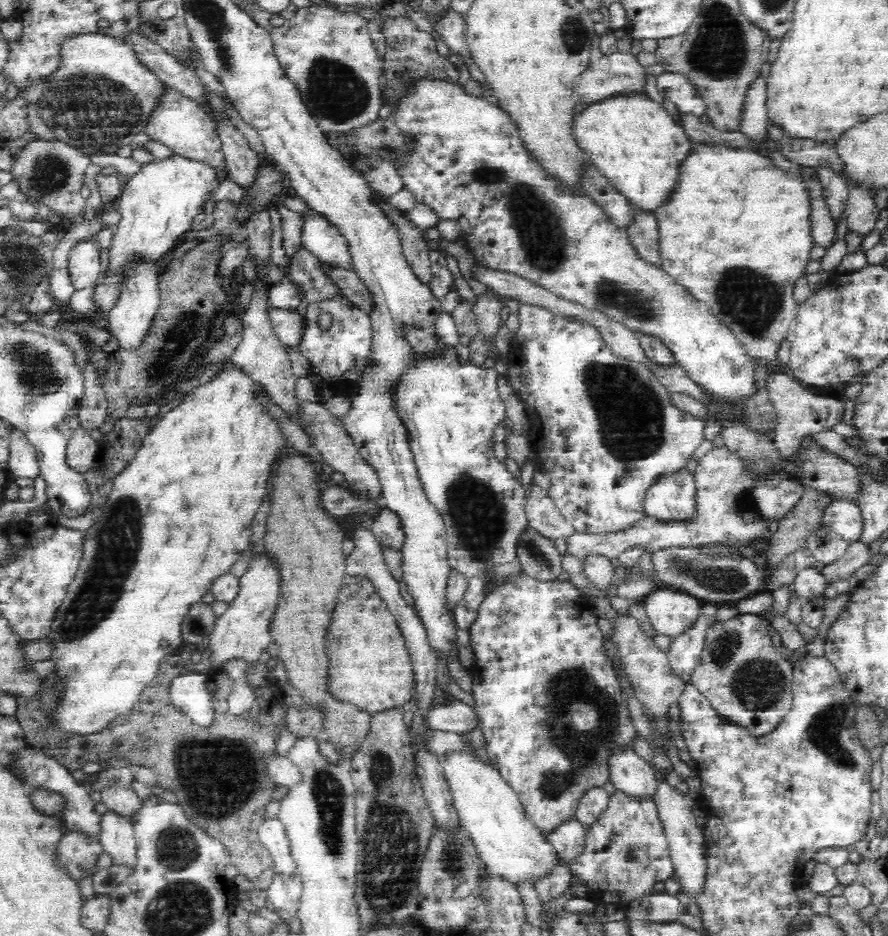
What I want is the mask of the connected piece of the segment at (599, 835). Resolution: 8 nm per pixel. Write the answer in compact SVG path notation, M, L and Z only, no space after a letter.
M615 788L609 795L608 807L596 820L584 828L584 848L582 852L568 862L572 878L586 887L586 891L592 892L592 898L605 904L618 904L618 902L630 902L653 893L653 886L658 882L665 882L673 876L670 851L667 845L665 832L663 831L658 810L653 798L638 798L630 796Z

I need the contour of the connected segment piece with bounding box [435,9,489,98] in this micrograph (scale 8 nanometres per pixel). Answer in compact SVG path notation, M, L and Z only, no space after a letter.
M450 9L447 13L444 13L443 17L437 22L435 31L441 36L441 40L449 48L451 54L459 54L461 56L471 77L476 79L476 81L480 81L480 83L486 87L484 96L489 98L489 87L487 86L484 74L473 62L469 47L467 46L464 17L465 16L460 13Z

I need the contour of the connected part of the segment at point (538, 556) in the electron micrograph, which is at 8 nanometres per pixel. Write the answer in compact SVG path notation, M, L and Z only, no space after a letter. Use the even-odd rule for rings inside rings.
M530 527L520 534L516 544L516 555L521 571L542 581L554 581L563 571L562 558L553 540L540 535Z

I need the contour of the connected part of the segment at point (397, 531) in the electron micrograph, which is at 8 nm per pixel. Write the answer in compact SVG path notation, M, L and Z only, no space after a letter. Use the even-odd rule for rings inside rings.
M384 506L373 520L371 532L378 540L382 548L392 548L393 550L402 550L404 546L405 535L401 526L399 517Z

